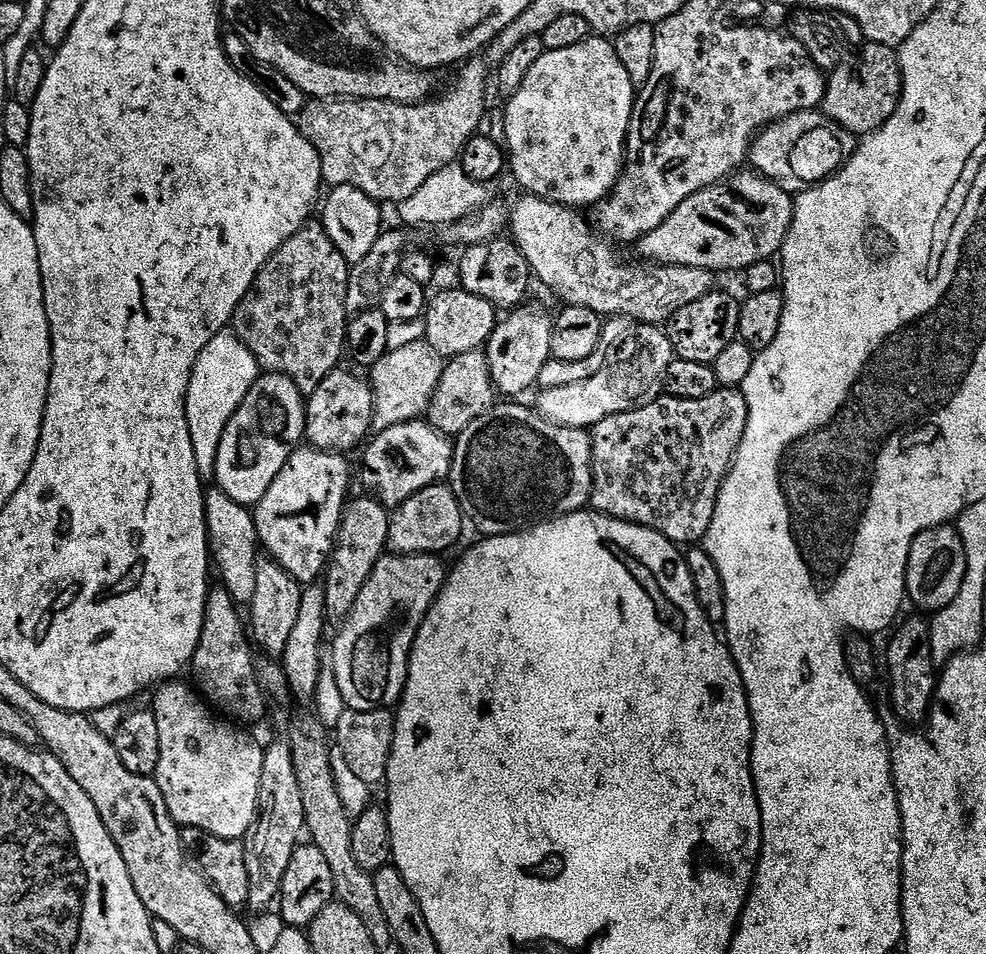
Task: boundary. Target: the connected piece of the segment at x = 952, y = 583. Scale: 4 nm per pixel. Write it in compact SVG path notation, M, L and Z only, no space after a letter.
M955 527L931 528L914 538L908 559L906 596L922 611L928 612L924 614L935 614L950 606L958 590L962 590L962 578L966 578L966 550Z

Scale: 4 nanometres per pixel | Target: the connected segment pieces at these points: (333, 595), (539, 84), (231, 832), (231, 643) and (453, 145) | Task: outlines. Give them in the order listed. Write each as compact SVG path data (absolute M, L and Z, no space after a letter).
M367 494L361 500L353 499L347 505L340 522L338 543L332 549L330 563L326 569L326 587L324 588L324 606L329 617L337 622L343 621L354 610L358 594L366 586L374 566L388 548L388 535L392 521L389 509L380 503L375 495Z
M589 38L578 42L578 46L566 46L566 50L544 51L530 74L526 74L526 82L507 101L503 143L510 157L510 172L512 168L524 190L544 190L540 188L552 188L556 184L556 193L550 196L554 203L573 210L591 209L612 191L624 171L632 105L637 95L611 39Z
M173 678L155 689L150 711L156 716L158 722L158 742L160 743L160 753L158 754L158 770L155 774L155 781L162 790L162 794L166 798L166 806L170 810L173 820L177 825L184 828L197 828L198 830L206 830L210 834L214 834L218 838L226 838L227 840L243 841L245 837L253 831L254 825L258 819L260 811L260 779L262 778L262 762L264 761L264 748L256 745L250 737L247 736L243 727L237 726L235 723L229 722L227 719L221 718L205 701L202 699L201 693L195 687L187 688L184 684L179 684L179 679Z
M217 586L209 591L202 638L198 642L196 653L192 656L190 672L196 675L195 683L203 699L217 713L223 714L237 725L249 726L248 724L258 723L267 714L269 701L260 686L258 660L252 657L254 648L246 631L245 621L244 624L240 621L239 611L241 612L241 609L236 599L225 587Z
M480 58L469 59L460 70L460 77L449 86L448 93L441 100L432 98L423 104L395 104L389 100L309 99L298 117L298 127L318 150L325 181L332 186L355 184L377 202L399 202L410 198L410 194L414 194L422 182L438 174L438 170L457 163L469 140L481 131L484 103L488 100L488 68Z

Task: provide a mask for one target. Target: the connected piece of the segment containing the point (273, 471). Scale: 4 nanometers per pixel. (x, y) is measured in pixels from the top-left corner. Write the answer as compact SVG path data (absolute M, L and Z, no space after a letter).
M264 372L254 382L250 394L246 394L242 406L238 406L222 434L214 473L215 487L230 494L230 498L239 504L259 504L266 490L270 490L270 482L278 478L282 466L286 466L294 449L305 439L305 426L305 393L288 376Z

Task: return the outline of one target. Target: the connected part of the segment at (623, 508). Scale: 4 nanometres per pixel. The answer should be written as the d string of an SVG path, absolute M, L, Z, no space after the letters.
M717 387L715 392L711 392L706 398L697 400L679 400L667 394L661 394L650 406L642 406L633 412L626 414L614 414L602 422L598 422L596 427L591 429L592 437L592 499L591 507L597 512L602 512L606 516L613 516L619 520L629 520L631 524L641 524L647 528L658 530L664 537L677 546L692 546L703 541L704 536L710 530L710 522L716 513L718 506L718 494L724 485L724 480L728 476L736 458L736 452L740 448L740 443L744 437L744 431L748 425L748 407L746 398L740 388Z

